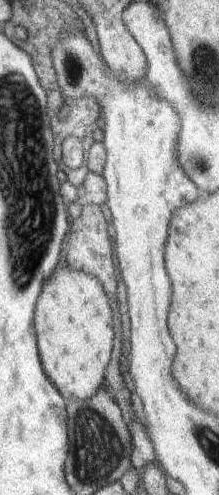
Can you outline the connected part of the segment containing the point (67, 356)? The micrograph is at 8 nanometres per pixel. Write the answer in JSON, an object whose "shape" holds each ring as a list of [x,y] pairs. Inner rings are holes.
{"shape":[[[64,263],[58,265],[54,276],[42,286],[34,310],[34,330],[40,360],[52,384],[64,398],[90,400],[98,390],[107,387],[104,378],[114,348],[114,329],[109,298],[100,281],[80,270],[70,270]]]}

